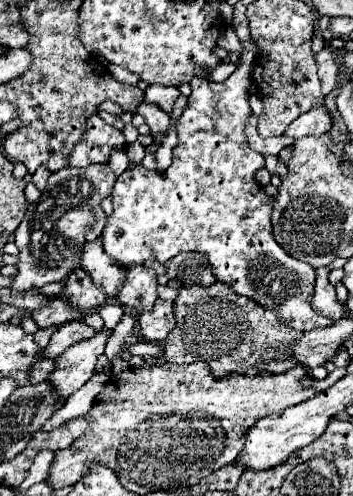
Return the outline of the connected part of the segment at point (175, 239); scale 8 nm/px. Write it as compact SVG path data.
M255 45L241 53L239 69L223 83L213 83L201 77L191 79L191 97L185 113L177 125L177 145L173 147L173 163L164 174L144 168L142 165L127 169L117 177L113 189L113 213L107 217L103 229L103 249L117 263L143 265L147 259L167 263L171 257L183 251L201 251L213 267L215 277L229 285L235 293L245 295L265 309L275 309L281 323L297 331L311 331L315 327L327 327L333 323L327 317L319 317L311 307L315 269L303 261L289 257L271 233L273 199L255 181L255 171L265 167L261 153L253 151L245 139L245 123L251 115L249 85L251 65L259 53Z

